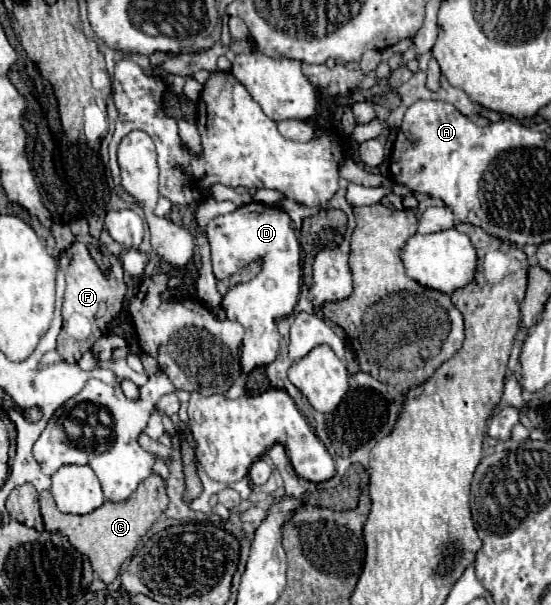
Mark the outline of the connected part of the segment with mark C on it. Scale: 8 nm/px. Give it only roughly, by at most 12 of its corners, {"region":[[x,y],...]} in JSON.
{"region":[[150,475],[126,501],[60,513],[40,493],[44,529],[64,533],[112,583],[168,507]]}

